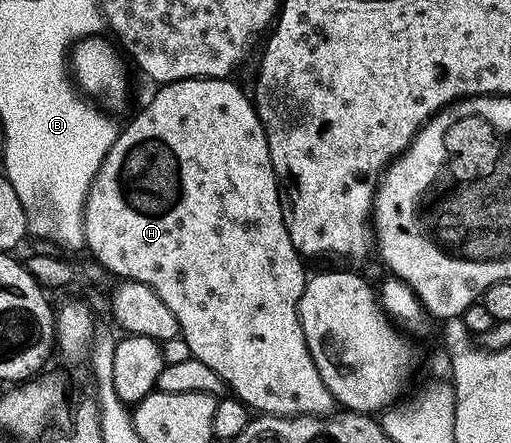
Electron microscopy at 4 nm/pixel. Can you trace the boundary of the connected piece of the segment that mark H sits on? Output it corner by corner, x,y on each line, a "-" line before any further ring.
197,77
173,81
171,85
155,88
154,98
131,119
121,126
116,140
108,151
104,163
87,191
86,203
83,207
83,229
85,248
89,256
106,269
107,274
118,276
118,279
144,283
144,287
152,287
160,299
176,315
178,331
188,343
191,357
200,359
207,367
212,367
222,380
223,386
239,401
246,404
255,414
272,417
325,417
333,414
336,402
332,391
324,387
324,379
320,379
320,371
316,371
316,363
308,351
308,343
304,339
304,331
298,318
298,304
308,280
308,272
302,264
304,258
292,243
290,232
286,226
284,201
280,196
278,176
272,167
272,155
268,151
268,139
258,118
258,110
249,92
245,93
234,79
221,77

